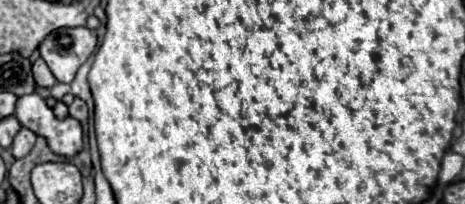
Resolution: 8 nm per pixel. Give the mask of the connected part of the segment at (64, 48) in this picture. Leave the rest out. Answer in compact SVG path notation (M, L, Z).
M86 26L60 28L48 34L38 50L58 82L72 82L78 68L94 52L96 42L96 32Z

